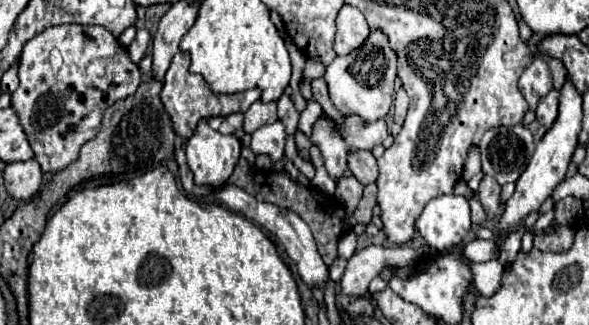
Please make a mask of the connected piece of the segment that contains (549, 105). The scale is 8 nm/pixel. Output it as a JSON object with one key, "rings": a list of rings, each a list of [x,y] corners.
{"rings":[[[551,89],[545,97],[539,99],[539,105],[535,109],[537,113],[537,121],[543,125],[543,127],[551,127],[557,119],[557,111],[559,111],[559,91],[557,89]]]}

